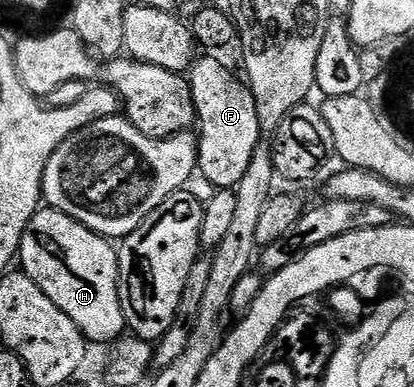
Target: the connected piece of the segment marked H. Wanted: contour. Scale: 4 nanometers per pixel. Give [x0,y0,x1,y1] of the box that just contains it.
[18,208,126,344]

